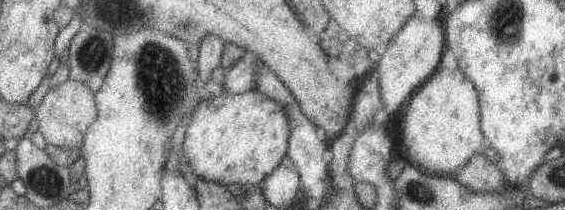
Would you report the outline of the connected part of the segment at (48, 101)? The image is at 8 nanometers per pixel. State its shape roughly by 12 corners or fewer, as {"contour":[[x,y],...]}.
{"contour":[[67,79],[35,110],[47,145],[81,150],[95,92]]}

